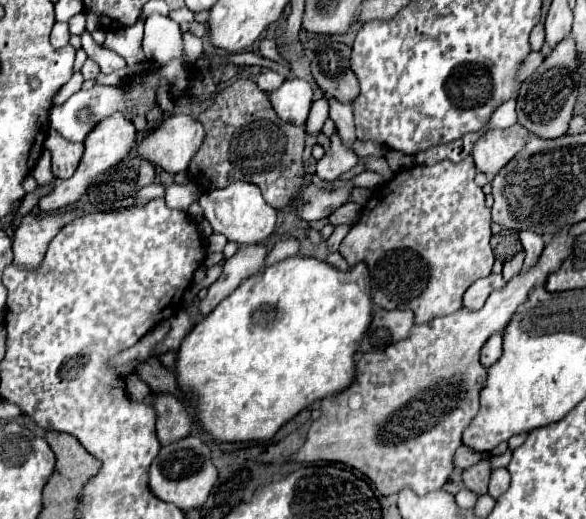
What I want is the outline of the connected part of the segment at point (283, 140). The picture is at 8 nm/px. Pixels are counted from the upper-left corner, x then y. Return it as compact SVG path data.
M248 77L226 85L214 97L214 103L202 111L196 121L202 123L206 137L194 155L188 175L204 191L224 187L232 181L246 181L260 187L266 203L282 209L292 203L304 183L304 127L284 123L270 105L266 93Z

